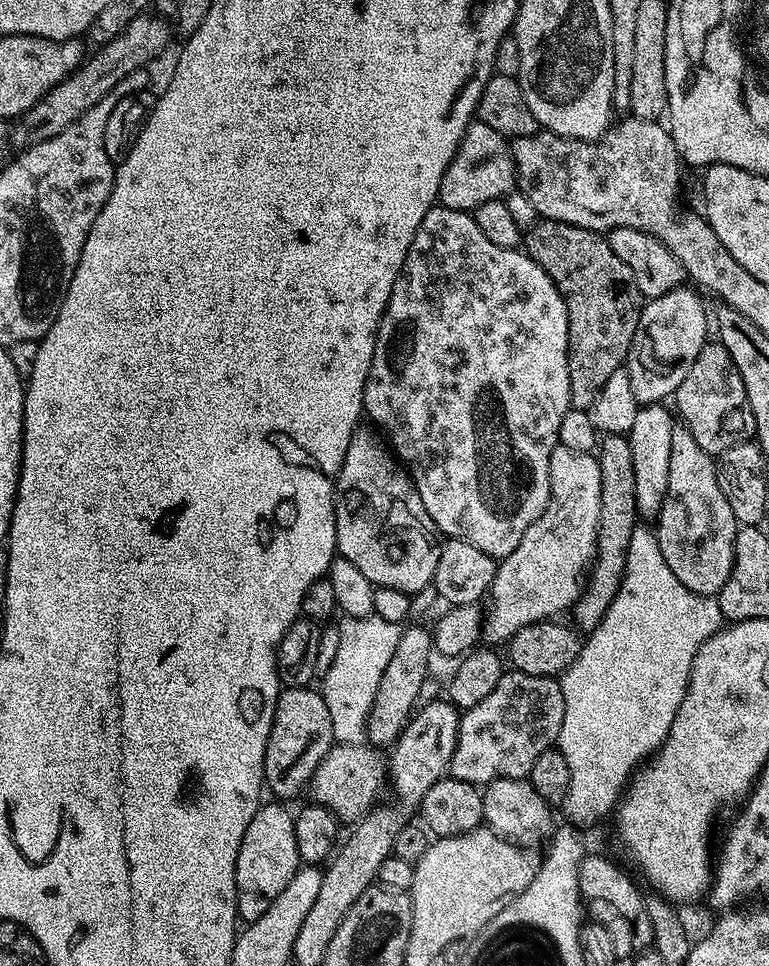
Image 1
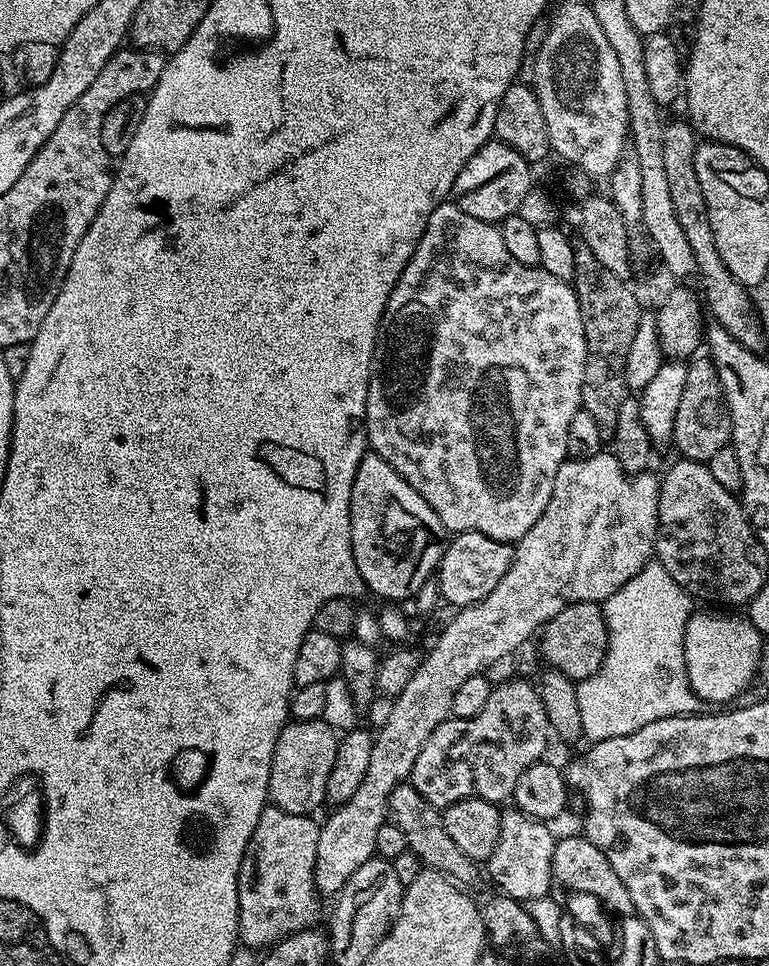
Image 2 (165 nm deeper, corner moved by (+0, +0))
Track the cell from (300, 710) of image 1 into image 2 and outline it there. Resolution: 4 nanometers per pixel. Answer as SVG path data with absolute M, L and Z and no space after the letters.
M292 720L285 724L278 734L278 742L274 746L274 758L270 762L270 782L268 783L268 798L275 807L286 810L290 814L303 816L315 813L319 804L325 803L326 778L330 778L330 770L334 767L334 754L338 736L334 729L324 721Z

